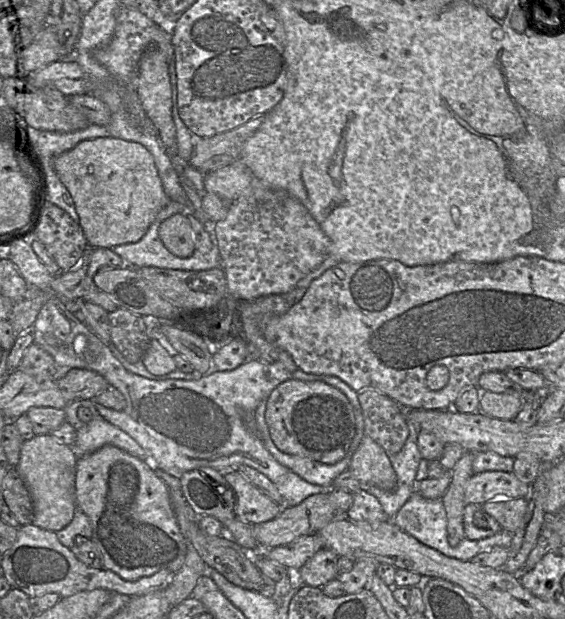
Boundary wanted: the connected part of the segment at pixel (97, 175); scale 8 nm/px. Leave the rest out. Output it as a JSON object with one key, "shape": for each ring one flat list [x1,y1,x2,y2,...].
{"shape":[[113,137,83,140,53,160,54,169,72,196,79,225,92,248,109,248,138,242,170,199,166,195,151,153,141,144]]}

